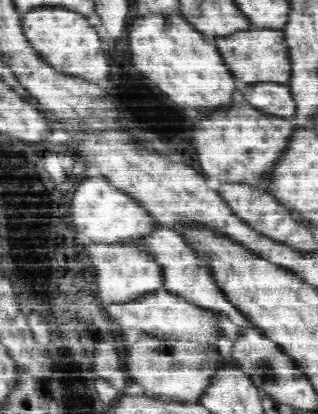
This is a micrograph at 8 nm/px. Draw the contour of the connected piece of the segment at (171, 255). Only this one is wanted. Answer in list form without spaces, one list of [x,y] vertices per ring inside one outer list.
[[[160,228],[150,238],[140,242],[151,248],[151,251],[157,254],[159,263],[166,268],[166,286],[164,288],[183,296],[194,304],[215,309],[224,317],[230,318],[232,322],[236,322],[236,328],[240,328],[240,330],[254,328],[254,320],[251,320],[246,312],[242,312],[230,299],[230,296],[223,291],[222,285],[218,283],[218,277],[215,276],[212,261],[207,260],[203,253],[198,251],[198,248],[188,242],[182,232],[172,228]]]

